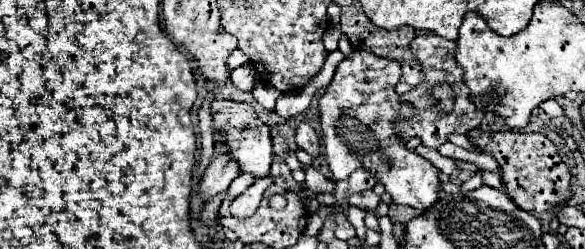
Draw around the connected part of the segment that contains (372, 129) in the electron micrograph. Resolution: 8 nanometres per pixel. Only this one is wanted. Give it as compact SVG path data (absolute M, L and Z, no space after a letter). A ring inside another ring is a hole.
M362 50L348 54L318 100L322 154L334 180L348 180L354 170L362 168L368 170L376 182L384 184L396 204L426 210L442 192L440 170L416 154L416 150L408 150L406 142L394 130L398 120L408 120L416 114L416 108L410 102L402 102L396 92L400 76L402 64L396 60L386 60Z

